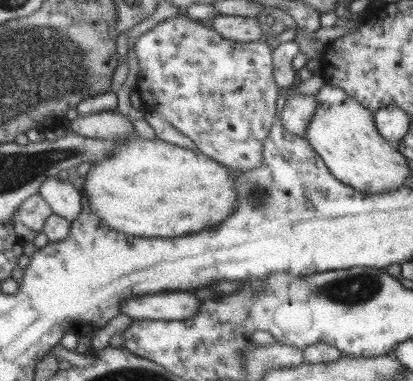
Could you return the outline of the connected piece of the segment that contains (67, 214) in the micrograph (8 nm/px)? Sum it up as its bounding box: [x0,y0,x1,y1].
[39,177,82,221]

